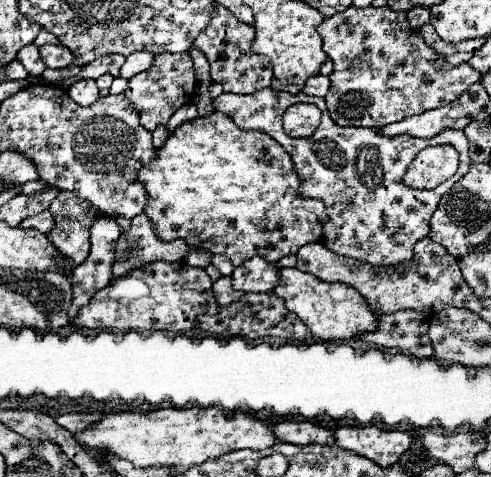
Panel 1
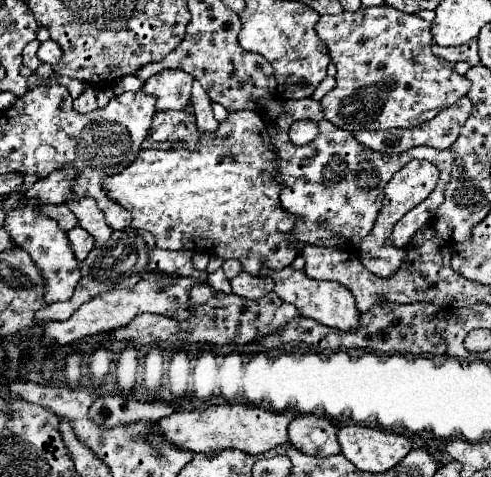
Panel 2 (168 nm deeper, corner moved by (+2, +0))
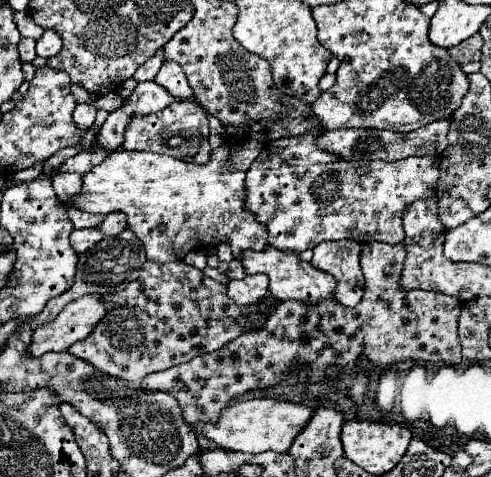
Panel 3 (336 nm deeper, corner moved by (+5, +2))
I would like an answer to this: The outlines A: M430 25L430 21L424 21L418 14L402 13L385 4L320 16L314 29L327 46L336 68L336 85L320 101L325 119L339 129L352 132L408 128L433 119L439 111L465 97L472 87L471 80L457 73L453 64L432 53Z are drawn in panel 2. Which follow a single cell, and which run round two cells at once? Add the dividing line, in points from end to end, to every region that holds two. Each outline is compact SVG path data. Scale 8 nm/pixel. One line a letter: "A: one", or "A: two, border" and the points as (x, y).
A: one

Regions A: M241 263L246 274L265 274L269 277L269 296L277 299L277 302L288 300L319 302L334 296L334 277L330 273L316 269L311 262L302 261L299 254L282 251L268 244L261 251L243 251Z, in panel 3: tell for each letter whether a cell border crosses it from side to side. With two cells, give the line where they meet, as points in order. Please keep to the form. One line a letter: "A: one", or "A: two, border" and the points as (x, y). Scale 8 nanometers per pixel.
A: one

